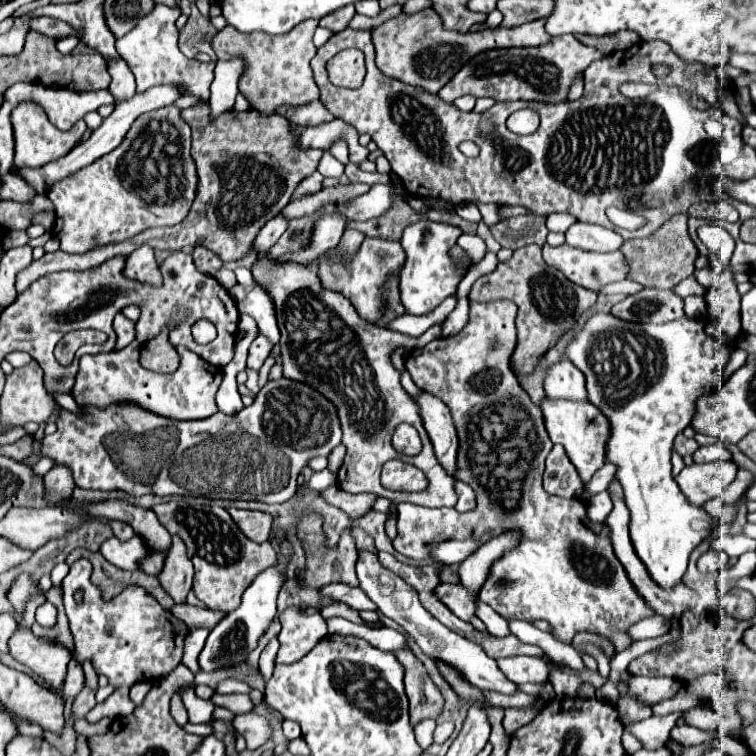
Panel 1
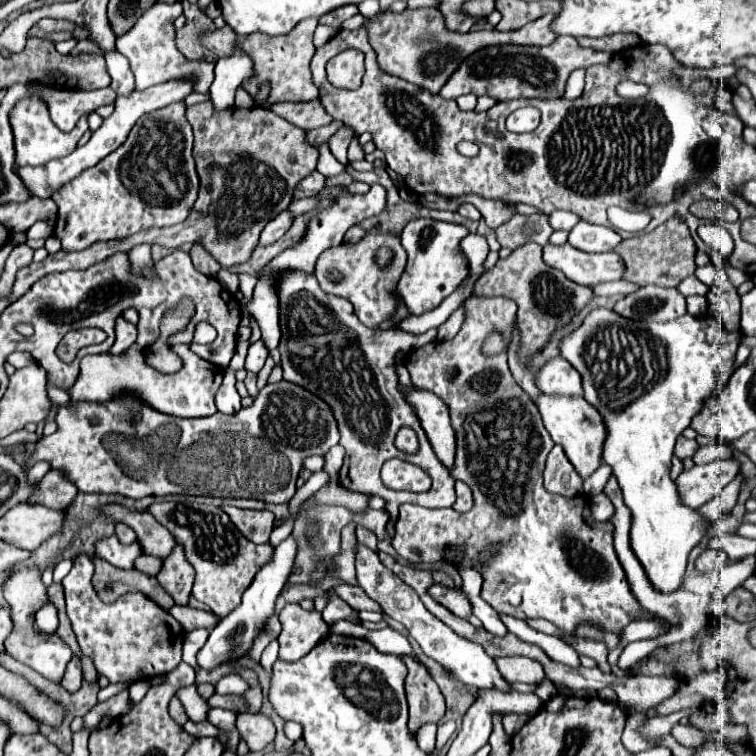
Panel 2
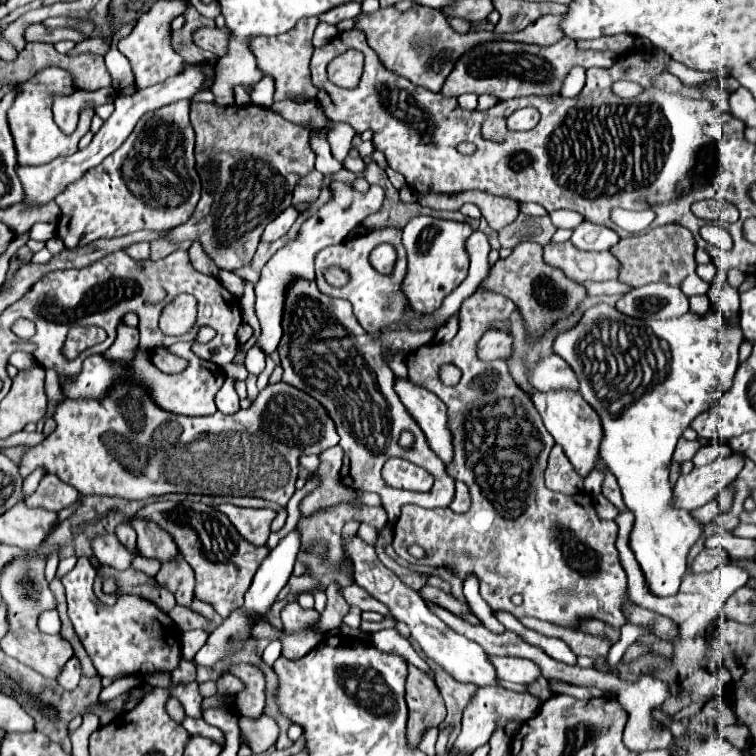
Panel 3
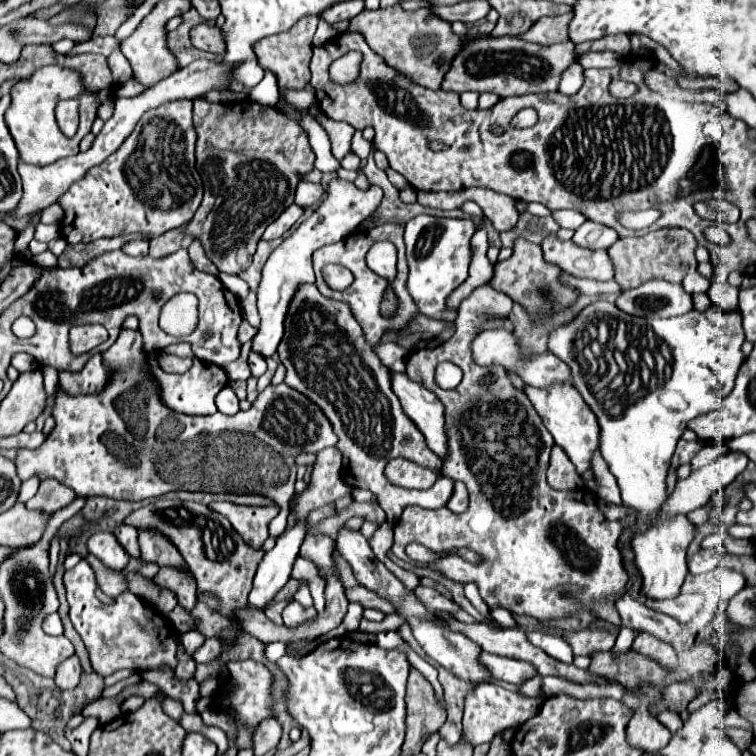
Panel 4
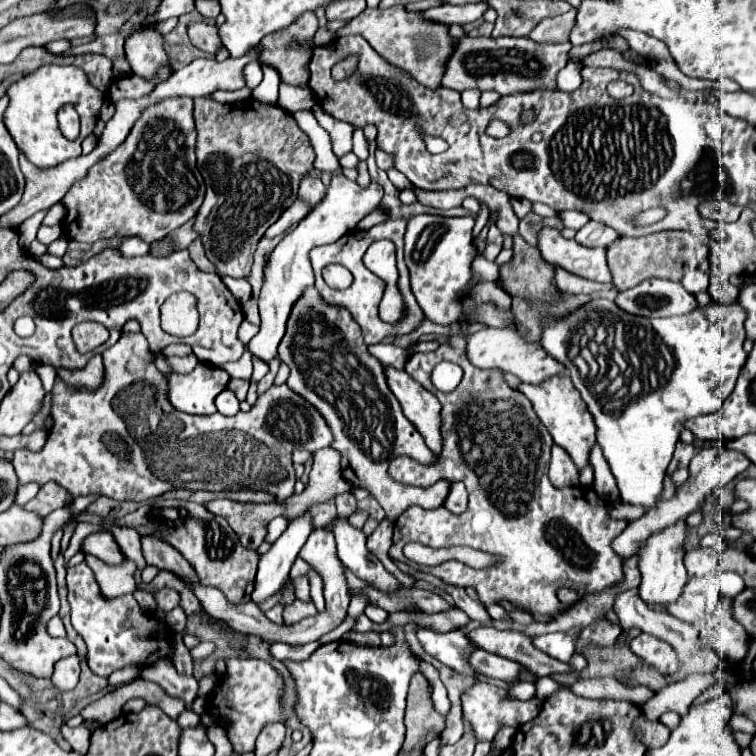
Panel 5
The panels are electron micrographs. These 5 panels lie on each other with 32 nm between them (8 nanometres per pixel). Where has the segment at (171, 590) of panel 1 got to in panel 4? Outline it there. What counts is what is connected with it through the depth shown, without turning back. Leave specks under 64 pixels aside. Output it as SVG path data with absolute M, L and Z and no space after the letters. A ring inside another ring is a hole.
M162 566L160 572L154 576L154 582L160 588L172 590L178 598L178 604L184 606L186 610L192 610L196 602L196 580L192 576L192 570Z

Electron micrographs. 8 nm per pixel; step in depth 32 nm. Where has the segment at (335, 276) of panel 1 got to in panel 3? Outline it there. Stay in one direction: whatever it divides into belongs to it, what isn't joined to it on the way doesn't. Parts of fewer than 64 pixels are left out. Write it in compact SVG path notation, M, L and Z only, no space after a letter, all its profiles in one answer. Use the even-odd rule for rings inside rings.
M384 228L384 230L370 230L366 232L364 236L358 236L358 238L346 238L344 242L336 244L336 246L328 246L324 248L318 256L316 256L316 282L318 282L318 288L328 294L328 296L334 296L334 298L344 298L348 300L352 306L354 306L354 312L356 312L356 318L358 322L372 334L372 336L378 336L380 328L386 326L386 324L392 324L392 322L398 322L402 320L402 314L404 310L408 308L408 302L404 300L404 294L400 292L400 280L404 278L404 272L406 272L406 250L400 242L400 234L402 230L396 230L396 228ZM378 244L392 244L394 250L398 252L398 260L396 260L396 266L392 270L392 274L380 274L378 270L374 270L370 266L370 252L378 246ZM328 266L338 266L342 268L344 272L348 272L350 280L346 286L342 288L336 288L332 284L326 282L324 278L324 270Z

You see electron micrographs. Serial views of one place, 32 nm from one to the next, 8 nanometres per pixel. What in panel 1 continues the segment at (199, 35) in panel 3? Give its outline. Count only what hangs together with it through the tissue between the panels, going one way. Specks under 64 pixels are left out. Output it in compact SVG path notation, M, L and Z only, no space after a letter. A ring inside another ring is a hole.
M306 20L282 36L272 36L264 32L240 32L232 26L222 28L212 38L212 48L218 60L244 60L244 72L240 76L238 88L250 104L250 110L256 110L264 116L278 114L280 106L302 106L320 98L320 88L314 82L310 60L316 56L316 46L312 44L314 30L318 20Z

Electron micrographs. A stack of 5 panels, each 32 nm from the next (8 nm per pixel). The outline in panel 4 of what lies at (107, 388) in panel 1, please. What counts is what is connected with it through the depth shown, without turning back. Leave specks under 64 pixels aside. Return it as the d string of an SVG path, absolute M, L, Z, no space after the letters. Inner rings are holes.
M180 342L180 344L176 344L176 346L172 346L172 348L166 348L170 354L178 354L178 356L188 356L188 358L192 358L192 368L188 370L188 372L184 372L184 374L166 374L166 372L162 372L158 366L152 366L152 364L144 364L144 368L148 370L148 374L156 380L156 384L160 386L160 402L166 406L166 408L170 408L170 410L174 410L174 412L180 412L180 414L190 414L190 416L202 416L202 414L214 414L218 408L216 408L216 404L214 404L214 398L216 398L216 394L220 392L220 388L228 382L228 376L226 376L226 372L220 368L220 366L216 366L216 364L208 364L208 362L204 362L204 360L200 360L200 358L196 358L194 354L192 354L192 350L190 350L190 344L188 342ZM94 354L78 374L60 372L60 388L66 394L96 394L106 388L110 378L110 368L106 368L100 354Z

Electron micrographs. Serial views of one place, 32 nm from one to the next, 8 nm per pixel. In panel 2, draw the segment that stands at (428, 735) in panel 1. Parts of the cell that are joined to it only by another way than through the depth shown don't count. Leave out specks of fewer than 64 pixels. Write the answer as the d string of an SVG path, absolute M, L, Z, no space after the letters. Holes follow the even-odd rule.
M426 722L416 730L416 742L426 754L432 752L434 740L436 740L436 724L434 722Z

